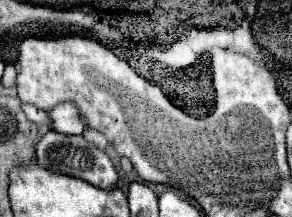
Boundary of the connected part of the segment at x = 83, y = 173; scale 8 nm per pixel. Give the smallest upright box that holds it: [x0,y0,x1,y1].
[37,131,119,189]

